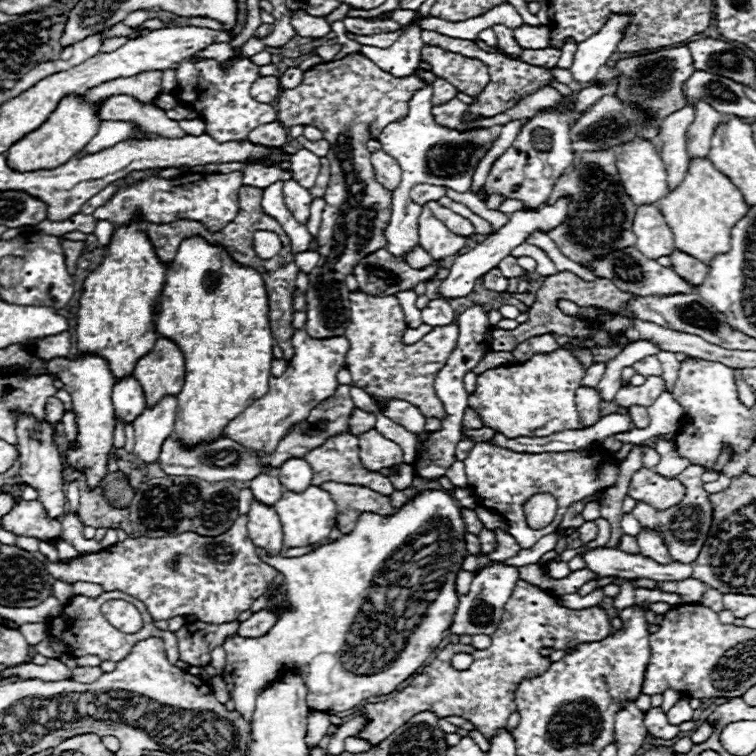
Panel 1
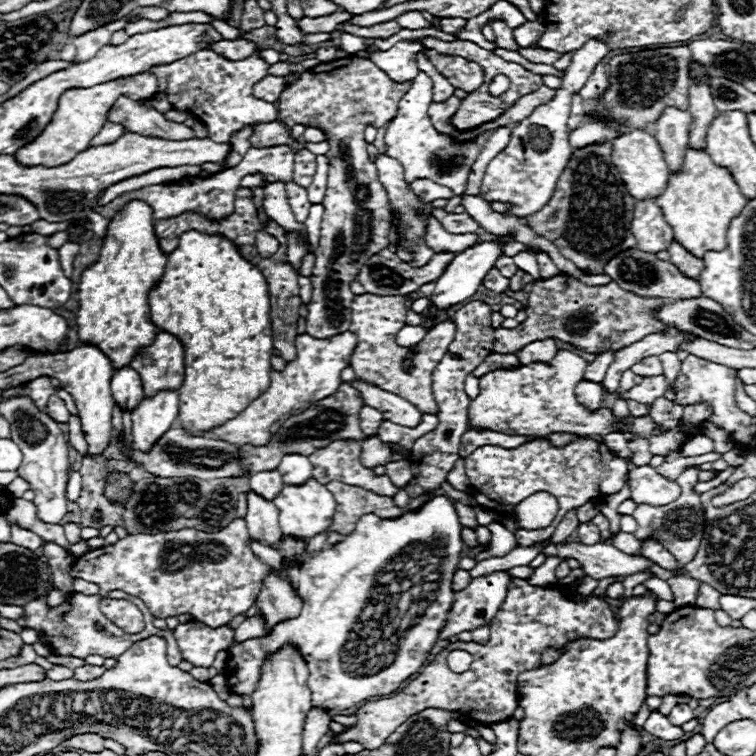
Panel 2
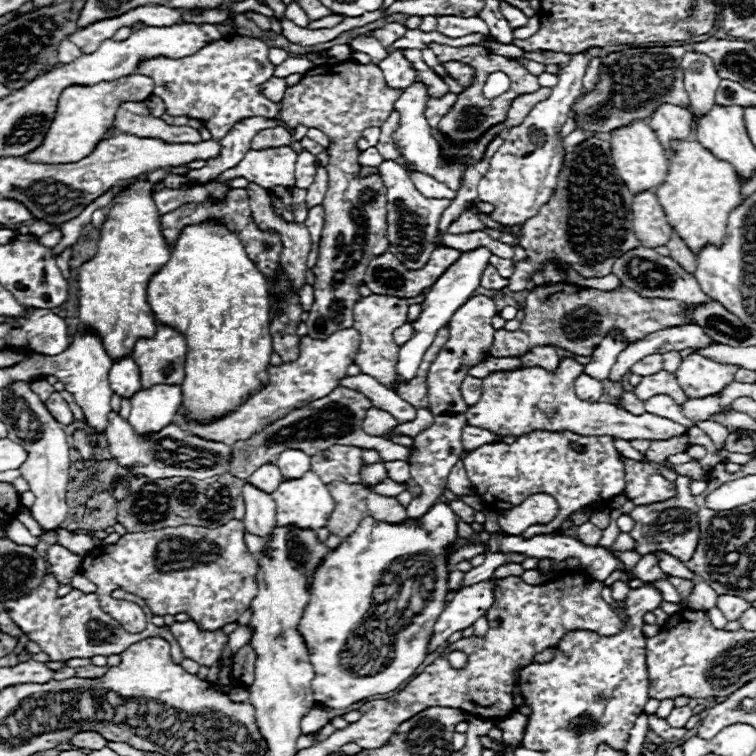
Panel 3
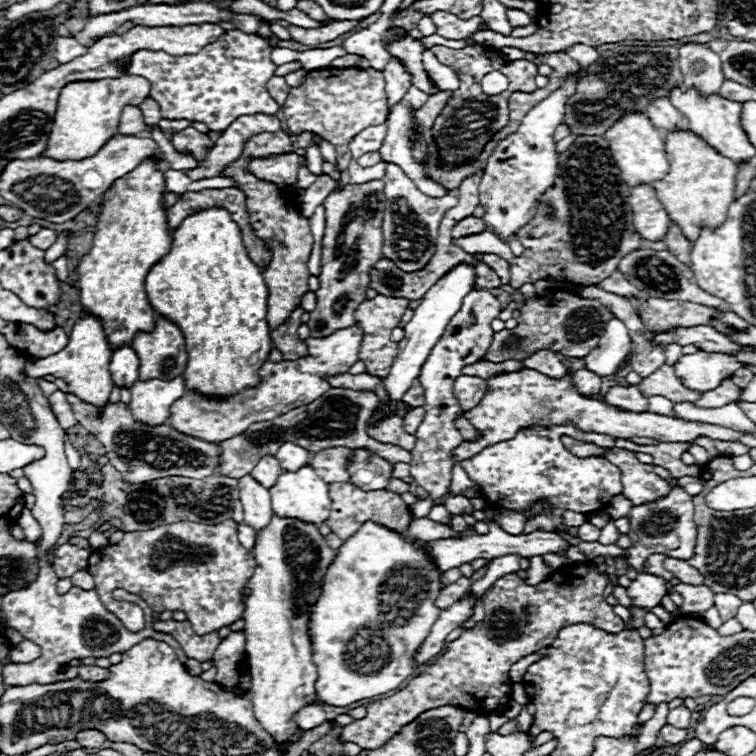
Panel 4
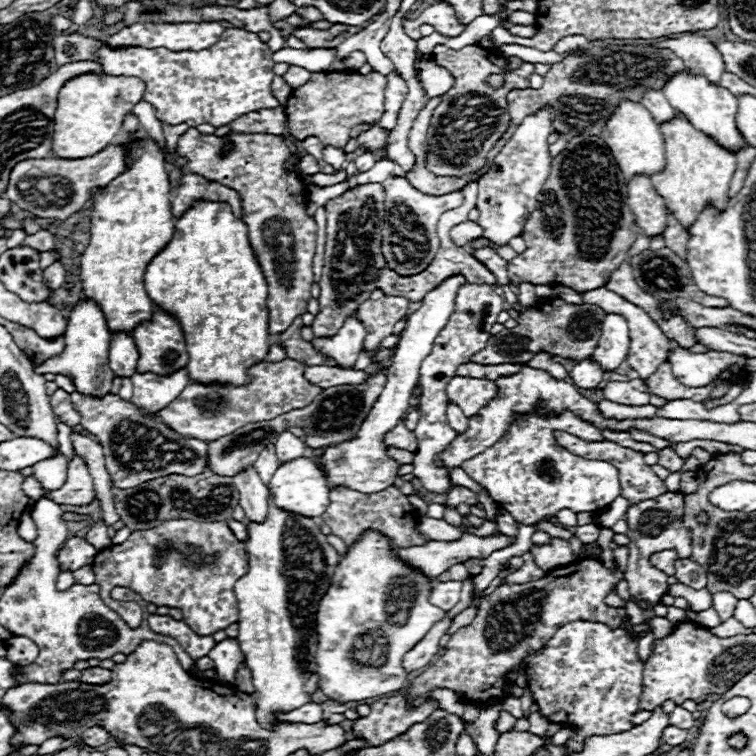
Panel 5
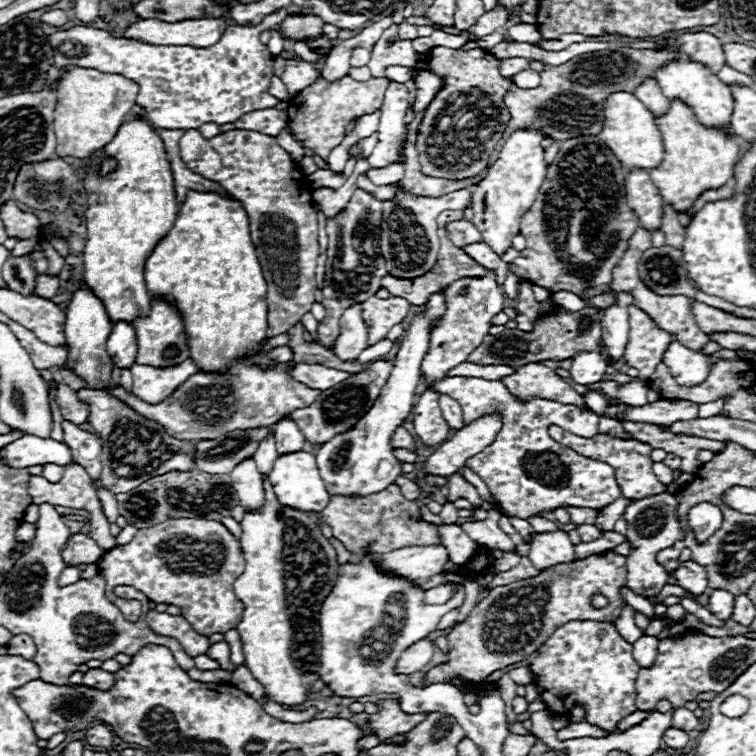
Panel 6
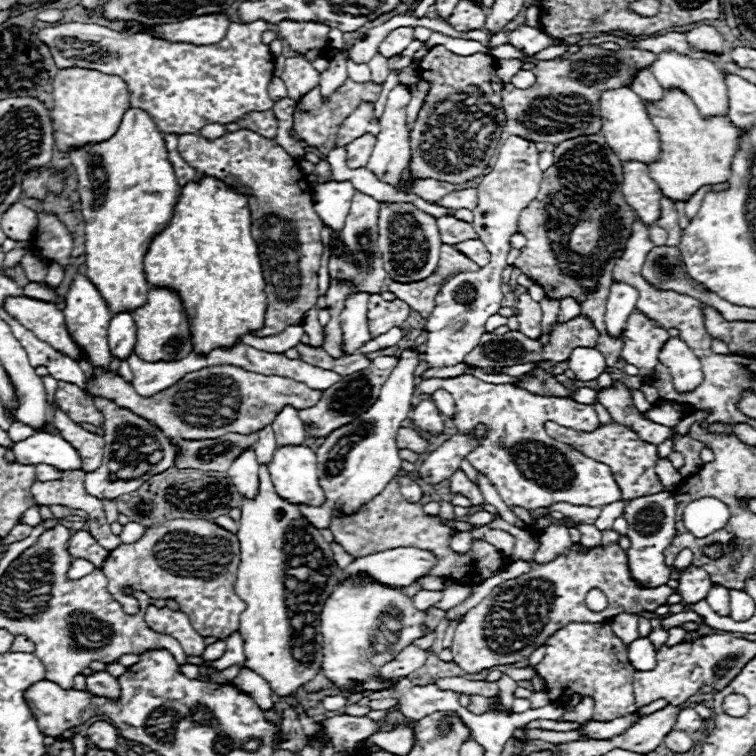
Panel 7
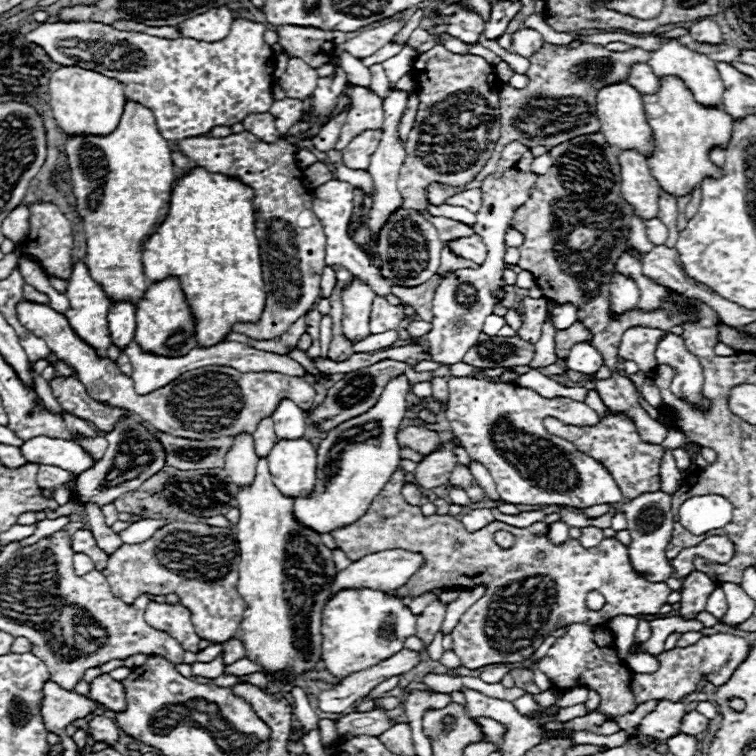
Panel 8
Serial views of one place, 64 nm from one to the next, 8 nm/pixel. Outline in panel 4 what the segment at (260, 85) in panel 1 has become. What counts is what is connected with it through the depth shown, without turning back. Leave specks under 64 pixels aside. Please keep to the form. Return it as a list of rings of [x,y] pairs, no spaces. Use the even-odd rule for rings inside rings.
[[[272,76],[272,78],[268,80],[268,84],[266,84],[266,90],[268,90],[268,94],[282,106],[290,88],[288,88],[288,84],[286,84],[286,80],[284,80],[282,76]]]

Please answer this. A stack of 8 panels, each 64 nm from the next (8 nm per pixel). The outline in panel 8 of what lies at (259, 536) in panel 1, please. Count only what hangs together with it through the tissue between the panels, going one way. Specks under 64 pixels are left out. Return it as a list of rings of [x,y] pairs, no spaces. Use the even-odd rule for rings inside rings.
[[[238,434],[236,444],[226,456],[226,472],[238,486],[248,486],[256,476],[258,456],[254,454],[254,440],[250,434]]]

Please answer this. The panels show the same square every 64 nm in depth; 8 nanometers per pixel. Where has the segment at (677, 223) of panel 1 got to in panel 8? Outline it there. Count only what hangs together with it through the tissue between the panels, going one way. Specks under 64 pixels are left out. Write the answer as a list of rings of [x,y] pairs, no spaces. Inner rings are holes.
[[[662,78],[660,92],[654,96],[642,96],[642,100],[656,140],[656,148],[648,158],[648,166],[664,192],[678,198],[698,188],[708,176],[722,178],[720,166],[714,166],[710,160],[710,150],[714,146],[728,146],[732,138],[734,120],[724,110],[702,108],[678,78]]]

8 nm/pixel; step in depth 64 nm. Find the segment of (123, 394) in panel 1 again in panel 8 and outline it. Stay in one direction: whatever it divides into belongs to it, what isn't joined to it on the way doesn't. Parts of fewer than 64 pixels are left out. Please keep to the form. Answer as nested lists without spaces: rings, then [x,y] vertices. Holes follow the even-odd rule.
[[[122,302],[122,304],[112,304],[108,312],[108,324],[110,324],[110,338],[112,344],[120,348],[120,352],[126,350],[126,346],[134,340],[136,332],[136,306]]]

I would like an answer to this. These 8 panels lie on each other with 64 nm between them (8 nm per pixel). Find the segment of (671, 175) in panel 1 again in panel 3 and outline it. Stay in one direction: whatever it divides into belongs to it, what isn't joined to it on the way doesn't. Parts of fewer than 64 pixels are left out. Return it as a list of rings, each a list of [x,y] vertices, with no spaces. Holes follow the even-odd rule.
[[[662,104],[652,118],[645,119],[645,122],[656,130],[656,136],[660,138],[660,144],[670,152],[672,140],[684,140],[692,136],[690,122],[692,116],[688,110],[674,106],[674,104]]]

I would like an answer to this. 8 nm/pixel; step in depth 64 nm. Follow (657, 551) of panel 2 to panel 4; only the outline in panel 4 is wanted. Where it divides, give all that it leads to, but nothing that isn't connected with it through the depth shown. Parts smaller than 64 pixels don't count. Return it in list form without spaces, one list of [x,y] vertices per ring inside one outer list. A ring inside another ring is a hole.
[[[668,556],[668,558],[664,560],[664,568],[670,570],[670,572],[674,574],[674,578],[678,578],[678,580],[684,582],[684,584],[698,586],[698,584],[704,582],[702,574],[700,574],[696,568],[692,568],[688,562],[682,562],[682,560],[678,560],[678,558],[670,558],[670,556]]]

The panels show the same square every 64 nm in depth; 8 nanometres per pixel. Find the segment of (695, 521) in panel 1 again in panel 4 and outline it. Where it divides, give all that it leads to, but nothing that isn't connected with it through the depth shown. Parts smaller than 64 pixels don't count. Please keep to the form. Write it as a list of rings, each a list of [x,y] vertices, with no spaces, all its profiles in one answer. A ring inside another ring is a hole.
[[[674,486],[674,490],[654,502],[642,504],[642,506],[632,506],[630,514],[630,536],[634,540],[634,544],[642,544],[644,548],[650,548],[650,552],[632,552],[630,554],[630,562],[632,566],[638,570],[642,568],[646,556],[654,554],[656,550],[660,550],[660,554],[668,554],[672,558],[680,558],[680,560],[690,560],[694,554],[694,546],[696,546],[696,524],[694,524],[694,502],[692,496],[682,488],[682,486]]]

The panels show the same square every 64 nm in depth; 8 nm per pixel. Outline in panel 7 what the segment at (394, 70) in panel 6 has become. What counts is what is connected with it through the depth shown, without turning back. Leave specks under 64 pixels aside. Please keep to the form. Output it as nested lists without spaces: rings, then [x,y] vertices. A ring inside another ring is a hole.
[[[414,64],[408,66],[408,68],[404,68],[404,70],[398,74],[398,82],[400,82],[400,84],[406,84],[406,86],[416,84],[418,80],[420,80],[420,72],[418,72],[418,68],[414,68]]]

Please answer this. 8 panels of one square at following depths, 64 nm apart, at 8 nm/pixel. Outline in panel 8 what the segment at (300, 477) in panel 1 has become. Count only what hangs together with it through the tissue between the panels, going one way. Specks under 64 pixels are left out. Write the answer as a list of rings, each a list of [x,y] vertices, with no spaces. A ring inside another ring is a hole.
[[[282,400],[272,414],[274,432],[278,440],[284,438],[302,438],[306,432],[306,416],[292,400]]]

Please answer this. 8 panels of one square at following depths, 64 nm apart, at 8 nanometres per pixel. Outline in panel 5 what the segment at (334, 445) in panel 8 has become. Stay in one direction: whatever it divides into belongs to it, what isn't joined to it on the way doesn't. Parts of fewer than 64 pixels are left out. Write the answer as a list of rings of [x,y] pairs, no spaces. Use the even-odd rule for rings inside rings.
[[[452,276],[446,278],[444,282],[440,282],[440,286],[436,286],[432,292],[428,292],[422,298],[422,306],[408,316],[406,328],[402,330],[402,338],[396,346],[396,352],[392,356],[392,366],[386,370],[386,384],[384,390],[380,394],[380,398],[376,400],[374,408],[370,410],[368,418],[364,420],[358,436],[350,442],[332,446],[332,448],[324,448],[324,464],[330,472],[328,478],[328,486],[348,486],[352,490],[358,490],[362,494],[370,494],[370,492],[380,492],[388,486],[394,484],[396,476],[398,476],[398,462],[394,462],[392,458],[388,458],[384,454],[386,444],[382,444],[382,436],[394,428],[394,424],[398,420],[402,420],[408,410],[410,410],[410,396],[412,390],[418,384],[418,370],[422,360],[430,354],[432,350],[432,342],[436,338],[436,334],[440,334],[440,330],[446,326],[448,318],[452,316],[454,310],[454,300],[458,294],[458,288],[466,282],[464,276]]]

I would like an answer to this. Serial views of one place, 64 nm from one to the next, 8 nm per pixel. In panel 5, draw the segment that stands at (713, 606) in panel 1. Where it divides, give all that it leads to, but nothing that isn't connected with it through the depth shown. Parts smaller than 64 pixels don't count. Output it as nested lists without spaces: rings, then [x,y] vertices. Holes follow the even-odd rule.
[[[672,584],[668,586],[668,594],[670,596],[682,596],[690,602],[690,610],[692,612],[702,612],[708,610],[712,606],[712,594],[708,592],[708,588],[704,590],[692,590],[690,586],[682,586],[682,584]]]

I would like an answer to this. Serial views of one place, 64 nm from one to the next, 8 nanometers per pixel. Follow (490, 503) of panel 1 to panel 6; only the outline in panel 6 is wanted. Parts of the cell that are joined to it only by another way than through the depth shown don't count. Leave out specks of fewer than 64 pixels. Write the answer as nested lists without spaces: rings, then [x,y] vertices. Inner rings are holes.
[[[450,376],[446,380],[434,382],[432,390],[456,398],[456,402],[462,406],[462,416],[466,422],[496,410],[504,414],[504,428],[498,432],[496,440],[474,458],[468,458],[466,466],[486,482],[494,500],[498,500],[506,514],[528,520],[530,516],[552,512],[562,506],[600,510],[620,498],[620,486],[612,466],[584,458],[548,436],[548,424],[556,424],[568,432],[592,438],[598,432],[598,416],[592,410],[580,410],[576,406],[542,398],[520,402],[504,388],[502,382],[484,378]]]

